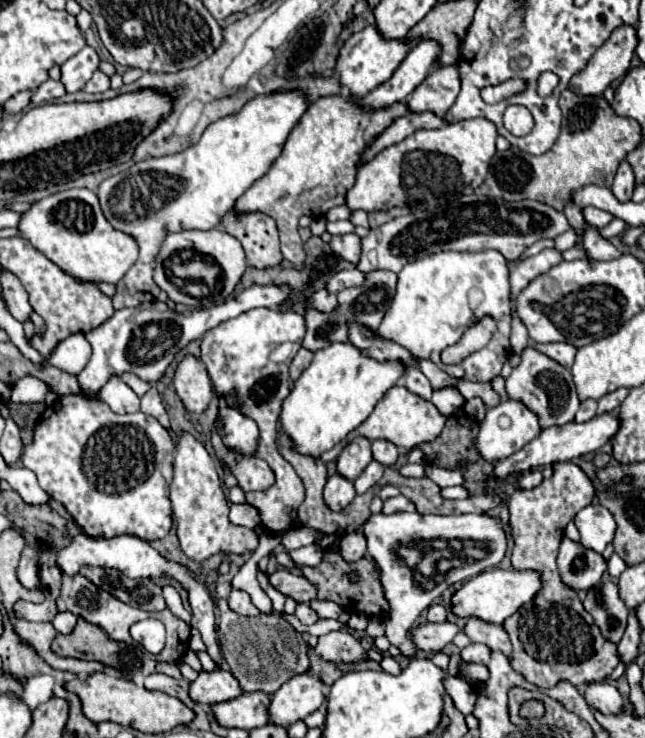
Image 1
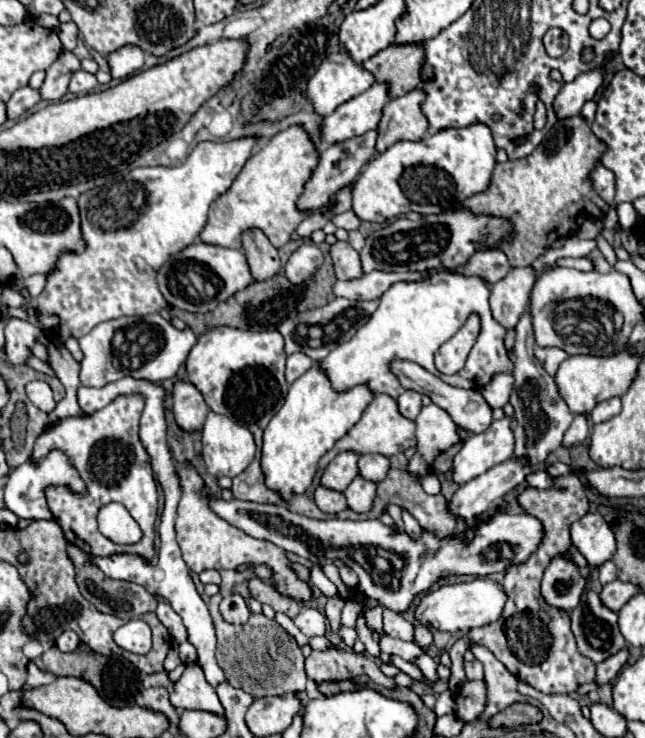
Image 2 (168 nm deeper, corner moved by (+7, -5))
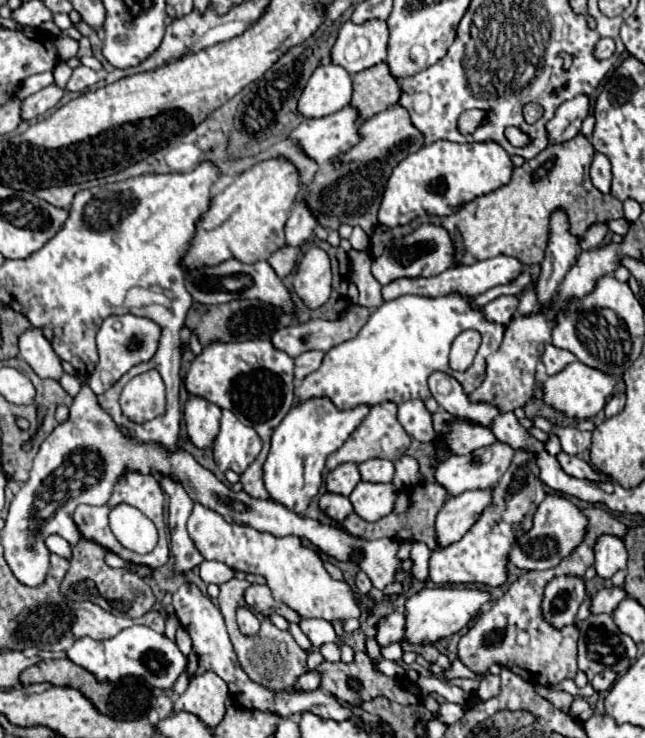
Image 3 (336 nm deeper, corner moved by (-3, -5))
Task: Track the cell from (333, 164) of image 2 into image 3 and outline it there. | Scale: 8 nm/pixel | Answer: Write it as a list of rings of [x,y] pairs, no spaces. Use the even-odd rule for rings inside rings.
[[[299,201],[289,215],[289,221],[285,225],[285,235],[287,235],[287,245],[303,245],[313,229],[315,229],[315,215],[311,215],[311,211],[307,211],[307,201]]]

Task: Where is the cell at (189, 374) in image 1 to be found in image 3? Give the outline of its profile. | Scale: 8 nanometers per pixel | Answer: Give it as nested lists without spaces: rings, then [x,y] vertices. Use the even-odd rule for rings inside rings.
[[[191,395],[189,401],[185,403],[185,425],[189,439],[205,449],[213,443],[215,435],[219,433],[219,419],[221,419],[221,409],[217,405],[211,405],[207,399]]]

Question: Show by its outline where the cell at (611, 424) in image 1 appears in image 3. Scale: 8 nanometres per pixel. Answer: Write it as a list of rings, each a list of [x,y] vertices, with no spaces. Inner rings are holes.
[[[493,487],[465,491],[463,495],[449,497],[445,501],[435,523],[441,547],[459,541],[471,529],[471,525],[479,519],[487,503],[491,503],[491,491]]]

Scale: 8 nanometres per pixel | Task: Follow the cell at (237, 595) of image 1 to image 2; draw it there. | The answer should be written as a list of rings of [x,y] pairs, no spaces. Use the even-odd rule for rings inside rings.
[[[231,593],[231,595],[227,595],[227,597],[221,601],[221,615],[223,615],[225,621],[229,621],[229,623],[233,623],[233,625],[243,625],[243,623],[249,619],[251,611],[249,611],[249,607],[245,605],[245,601],[243,601],[241,595]]]

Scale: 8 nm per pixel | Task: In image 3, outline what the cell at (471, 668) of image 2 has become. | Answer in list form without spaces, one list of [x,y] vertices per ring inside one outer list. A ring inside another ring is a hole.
[[[485,673],[483,679],[479,681],[479,689],[477,689],[477,697],[481,701],[487,701],[491,697],[495,697],[501,689],[501,681],[499,681],[499,675],[491,675],[491,673]]]

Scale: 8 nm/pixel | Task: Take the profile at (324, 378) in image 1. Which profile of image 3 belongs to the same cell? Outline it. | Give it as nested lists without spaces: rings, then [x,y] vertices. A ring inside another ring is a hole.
[[[311,397],[285,415],[271,437],[271,453],[263,465],[263,481],[273,501],[283,503],[295,513],[305,513],[309,501],[319,493],[323,481],[325,459],[337,451],[349,435],[367,417],[369,405],[357,405],[353,409],[341,411],[327,397]]]

